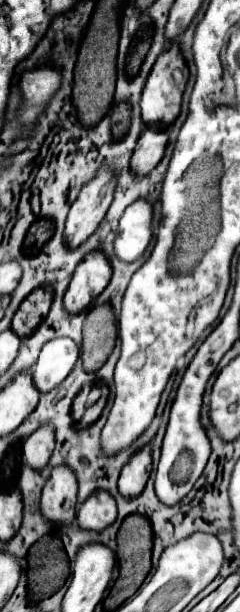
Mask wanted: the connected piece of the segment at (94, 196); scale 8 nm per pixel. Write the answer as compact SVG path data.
M100 170L74 200L64 228L64 244L72 250L82 246L102 222L114 194L114 172Z

